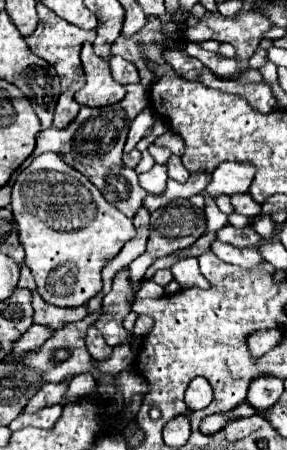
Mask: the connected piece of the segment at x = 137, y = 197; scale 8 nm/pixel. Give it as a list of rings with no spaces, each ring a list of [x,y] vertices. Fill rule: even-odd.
[[[141,82],[137,84],[129,84],[127,86],[127,94],[121,102],[113,104],[113,112],[111,108],[89,108],[89,106],[81,106],[77,118],[65,128],[65,130],[57,130],[57,128],[47,128],[41,130],[37,136],[37,154],[43,152],[57,152],[61,156],[73,156],[73,158],[63,158],[69,166],[73,166],[75,170],[79,170],[83,176],[87,176],[103,194],[103,198],[113,204],[117,210],[121,210],[125,216],[133,218],[133,214],[139,210],[143,198],[147,196],[147,192],[139,186],[137,182],[137,174],[135,170],[129,170],[123,166],[123,146],[125,146],[125,138],[129,132],[129,126],[133,122],[133,118],[145,108],[149,106],[149,88],[145,88]],[[93,122],[103,122],[101,130],[93,130]]]

